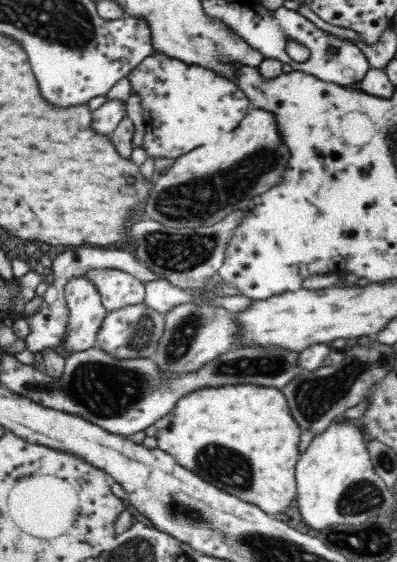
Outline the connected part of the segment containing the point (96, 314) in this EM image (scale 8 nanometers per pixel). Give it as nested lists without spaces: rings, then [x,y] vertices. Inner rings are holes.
[[[84,276],[72,278],[65,285],[64,298],[69,310],[67,335],[58,350],[72,355],[95,347],[96,335],[108,313],[96,286]]]

